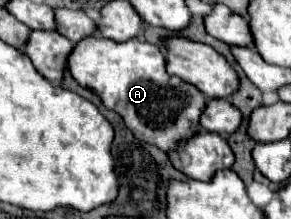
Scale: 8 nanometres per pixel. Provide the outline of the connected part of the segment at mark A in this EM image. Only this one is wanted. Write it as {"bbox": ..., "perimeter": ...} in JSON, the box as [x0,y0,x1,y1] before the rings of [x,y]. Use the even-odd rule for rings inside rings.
{"bbox":[68,38,206,152],"perimeter":[[[84,38],[74,46],[68,70],[80,86],[94,90],[108,110],[118,112],[140,142],[158,146],[162,152],[172,152],[180,140],[192,138],[206,108],[206,96],[182,78],[172,78],[166,72],[164,52],[144,38],[128,42]]]}

